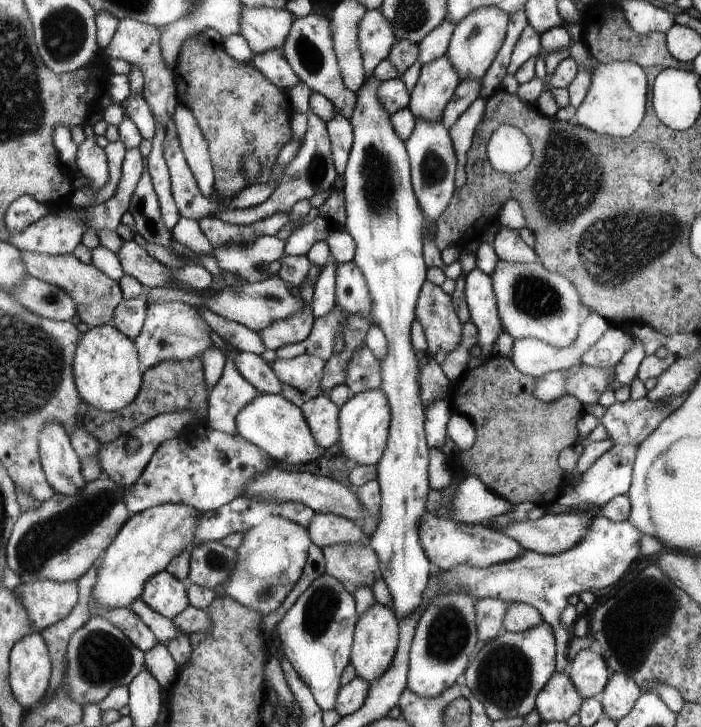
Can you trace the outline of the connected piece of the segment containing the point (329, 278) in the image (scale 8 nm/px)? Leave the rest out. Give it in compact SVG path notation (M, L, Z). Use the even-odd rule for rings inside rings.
M331 260L321 270L321 274L313 286L313 292L311 292L311 314L313 314L313 318L327 316L327 312L331 312L331 308L335 306L335 294L337 294L335 266L337 266L337 262Z

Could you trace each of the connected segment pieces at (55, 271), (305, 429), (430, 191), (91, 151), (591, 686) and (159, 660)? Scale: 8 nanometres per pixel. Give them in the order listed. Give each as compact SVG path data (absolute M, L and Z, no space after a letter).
M21 252L21 264L27 272L27 276L37 278L41 282L65 288L69 296L73 296L77 304L77 316L81 322L89 324L91 328L95 326L105 326L115 314L115 308L123 302L123 290L117 280L109 278L103 274L97 266L87 266L75 258L75 254L61 254L61 256L47 256L47 254L33 254L33 252Z
M257 394L235 416L235 426L241 438L261 448L273 462L303 464L321 456L323 448L317 446L303 410L285 400L281 394Z
M415 118L415 128L411 136L405 140L405 148L409 154L411 164L411 184L415 188L415 196L419 200L419 206L425 216L425 226L433 224L445 206L449 204L453 190L455 190L455 170L457 170L457 158L455 148L449 136L449 128L443 126L443 118L435 122L427 122L421 118Z
M83 126L85 138L77 146L77 156L75 156L75 168L83 176L89 178L89 188L99 190L101 186L107 184L109 178L109 168L107 168L107 154L105 148L99 148L95 142L95 132L91 126Z
M593 648L577 652L577 656L571 660L571 664L567 668L567 674L569 674L569 680L575 686L577 694L583 700L589 700L589 698L601 694L609 682L607 664Z
M155 644L149 652L145 652L145 670L155 676L161 688L171 688L179 676L179 666L169 654L165 644Z

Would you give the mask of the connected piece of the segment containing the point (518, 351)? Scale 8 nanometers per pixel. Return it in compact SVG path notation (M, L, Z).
M585 310L585 316L583 316L583 322L581 322L581 328L579 328L579 334L577 334L577 340L573 346L565 348L565 350L555 350L553 346L547 346L545 342L537 340L537 338L521 338L513 344L513 350L511 350L511 364L517 368L517 374L519 376L529 376L529 378L539 378L541 374L547 374L547 372L559 372L559 370L567 370L569 366L577 366L581 360L581 354L585 350L589 350L603 334L605 330L609 328L611 324L601 316L597 314L595 310Z

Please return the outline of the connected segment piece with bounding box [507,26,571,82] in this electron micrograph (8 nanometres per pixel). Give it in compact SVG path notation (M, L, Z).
M527 26L521 32L521 36L517 38L517 42L515 42L515 48L513 48L513 54L511 54L511 60L509 60L509 66L507 66L507 74L515 74L519 70L519 66L525 64L529 58L543 56L543 64L545 64L545 72L547 72L545 82L549 82L549 76L555 70L555 66L563 58L571 56L569 50L571 50L571 44L567 48L563 48L563 50L543 54L543 50L541 50L541 34L537 34L537 30L533 30L531 26Z

